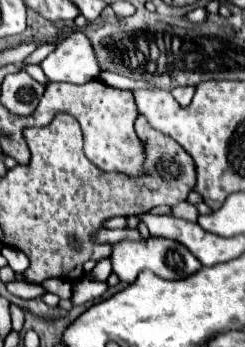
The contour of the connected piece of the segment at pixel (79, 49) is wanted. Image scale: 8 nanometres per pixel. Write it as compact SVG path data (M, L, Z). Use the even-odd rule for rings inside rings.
M81 32L63 40L53 54L41 62L41 68L51 82L87 84L89 80L99 78L93 46Z

